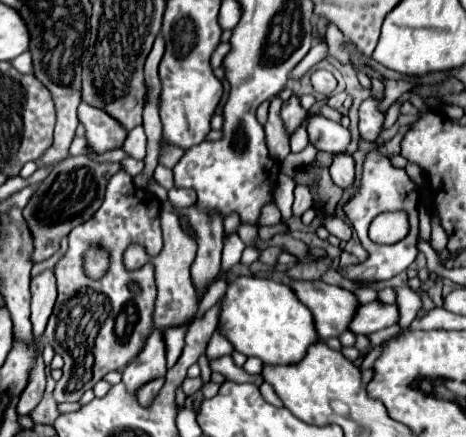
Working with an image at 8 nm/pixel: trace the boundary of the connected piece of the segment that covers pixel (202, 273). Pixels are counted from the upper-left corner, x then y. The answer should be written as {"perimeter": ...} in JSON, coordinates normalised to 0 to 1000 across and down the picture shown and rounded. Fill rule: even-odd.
{"perimeter":[[[416,471],[399,481],[399,499],[416,526],[425,526],[425,581],[408,613],[412,650],[421,664],[442,664],[472,627],[472,586],[481,558],[476,499],[442,499],[442,490],[425,490]]]}

